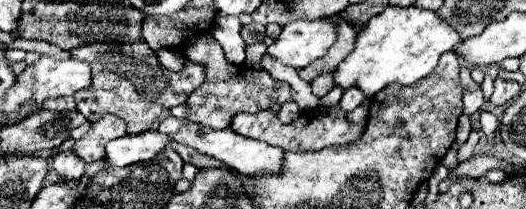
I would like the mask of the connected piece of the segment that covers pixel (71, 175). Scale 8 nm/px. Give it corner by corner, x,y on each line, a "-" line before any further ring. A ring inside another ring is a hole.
66,150
66,152
60,152
54,156
52,160
52,168
64,176
66,180
76,180
84,174
86,170
86,162
80,162
80,158
76,158
76,154
72,154
72,150

